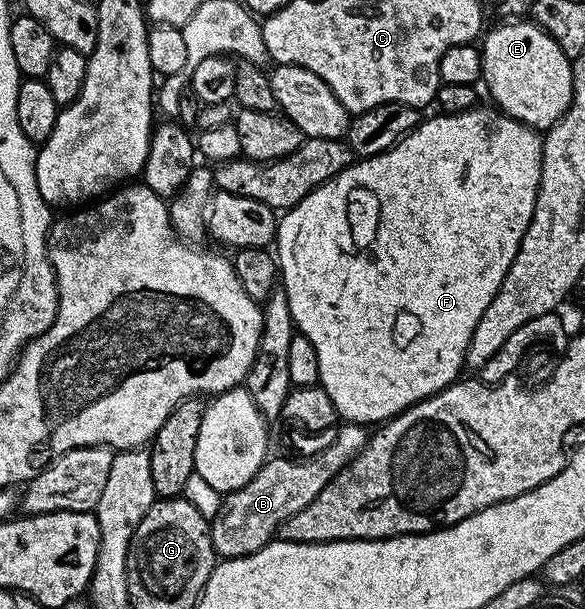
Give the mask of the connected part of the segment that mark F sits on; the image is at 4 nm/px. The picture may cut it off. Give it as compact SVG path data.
M480 105L465 113L435 113L432 119L424 118L418 127L407 132L406 137L395 146L379 155L369 155L352 162L350 167L337 173L337 177L325 181L316 191L311 191L309 197L301 200L297 206L286 208L278 220L277 262L281 272L281 290L287 295L291 320L295 322L298 334L309 337L309 341L313 341L313 349L317 349L318 386L329 393L329 401L333 401L340 420L382 425L414 403L444 391L460 378L459 370L464 370L467 350L477 323L481 321L485 309L489 309L489 301L493 301L501 289L529 229L537 201L543 160L540 132L517 122L498 109L488 107Z

